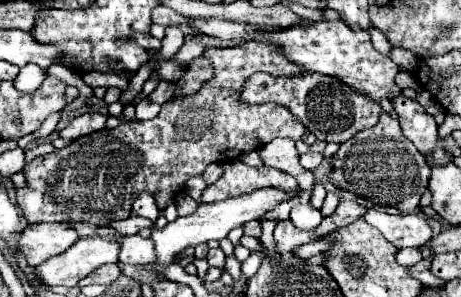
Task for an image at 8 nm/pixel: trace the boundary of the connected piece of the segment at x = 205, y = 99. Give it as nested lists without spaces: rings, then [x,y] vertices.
[[[248,40],[234,48],[204,48],[204,54],[212,68],[214,78],[202,84],[202,88],[196,94],[190,96],[178,96],[174,100],[168,100],[162,104],[162,110],[152,120],[130,120],[126,124],[120,124],[112,130],[100,130],[88,136],[82,136],[78,140],[72,140],[62,150],[54,150],[52,154],[38,156],[32,162],[24,164],[24,176],[26,186],[16,188],[16,200],[24,214],[24,218],[30,224],[40,222],[90,222],[90,224],[108,224],[110,220],[124,220],[132,214],[132,202],[134,194],[148,190],[154,194],[156,204],[160,210],[166,208],[168,200],[174,198],[174,194],[184,190],[184,182],[190,176],[202,174],[210,162],[226,162],[234,160],[236,154],[252,152],[254,148],[262,148],[264,144],[272,142],[278,136],[288,136],[292,140],[300,140],[306,132],[304,124],[298,122],[298,118],[280,104],[256,104],[248,106],[238,102],[238,90],[242,88],[242,80],[246,80],[254,72],[268,72],[268,74],[288,74],[296,76],[300,74],[298,66],[290,62],[280,46],[272,42],[260,42],[260,40]]]

